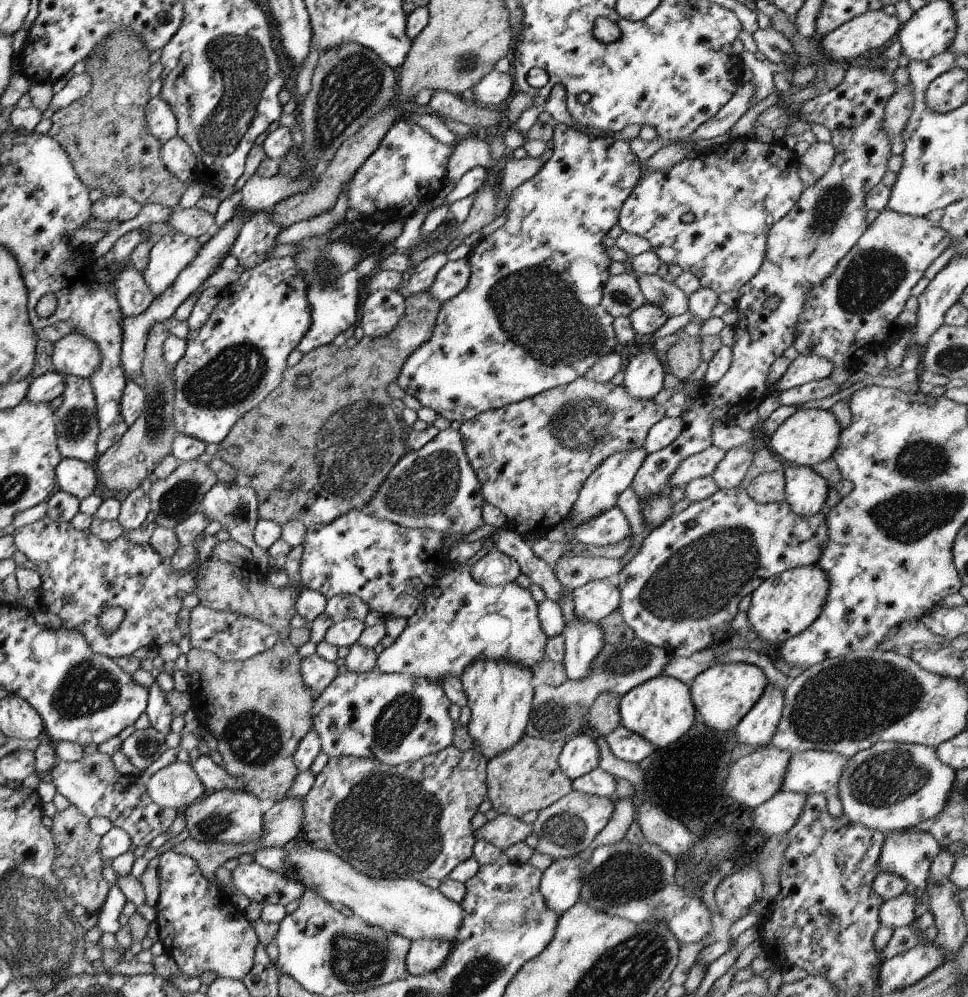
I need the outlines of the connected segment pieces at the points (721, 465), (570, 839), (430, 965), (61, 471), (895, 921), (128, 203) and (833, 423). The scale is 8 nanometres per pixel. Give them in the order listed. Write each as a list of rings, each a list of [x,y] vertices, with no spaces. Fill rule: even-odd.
[[[737,446],[725,451],[710,476],[713,478],[717,489],[738,487],[739,482],[753,460],[754,452],[749,452],[745,446]]]
[[[572,788],[557,802],[537,813],[537,818],[532,822],[533,834],[537,836],[534,852],[547,854],[553,860],[569,858],[583,852],[609,822],[611,812],[613,812],[613,803],[609,797],[595,796],[595,794],[587,794]]]
[[[425,938],[411,941],[405,956],[405,968],[411,976],[425,976],[435,972],[447,958],[450,943],[447,940],[427,940]]]
[[[62,458],[54,472],[60,490],[79,501],[92,494],[98,480],[94,465],[77,459]]]
[[[903,891],[899,896],[881,903],[878,912],[879,924],[891,929],[907,926],[915,919],[914,910],[914,896]]]
[[[103,194],[91,205],[92,218],[103,222],[116,220],[121,223],[135,218],[139,214],[141,205],[127,196],[113,196]]]
[[[821,408],[797,409],[768,437],[767,446],[784,465],[813,466],[830,458],[839,440],[840,427],[833,414]]]

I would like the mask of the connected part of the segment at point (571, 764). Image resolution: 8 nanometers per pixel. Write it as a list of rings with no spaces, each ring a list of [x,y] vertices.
[[[577,732],[564,743],[558,756],[559,770],[570,781],[587,774],[599,764],[599,750],[593,733]]]

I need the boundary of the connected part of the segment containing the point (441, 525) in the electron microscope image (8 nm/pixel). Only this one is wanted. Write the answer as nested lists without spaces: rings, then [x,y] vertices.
[[[447,428],[437,432],[423,448],[407,450],[362,510],[377,520],[389,520],[403,528],[464,535],[485,525],[481,520],[483,503],[479,481],[463,450],[460,430]]]

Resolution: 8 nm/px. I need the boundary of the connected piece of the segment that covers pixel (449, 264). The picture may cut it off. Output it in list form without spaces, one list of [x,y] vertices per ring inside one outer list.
[[[466,257],[445,262],[443,268],[433,278],[429,287],[429,296],[439,303],[444,303],[467,286],[470,274]]]

